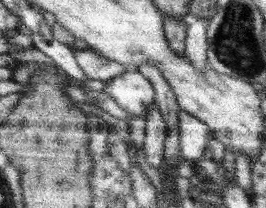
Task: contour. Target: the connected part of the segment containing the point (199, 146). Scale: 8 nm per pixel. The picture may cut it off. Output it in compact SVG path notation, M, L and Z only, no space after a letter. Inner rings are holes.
M180 111L179 113L179 147L181 156L191 164L196 163L205 153L208 137L212 134L207 125L199 119Z

